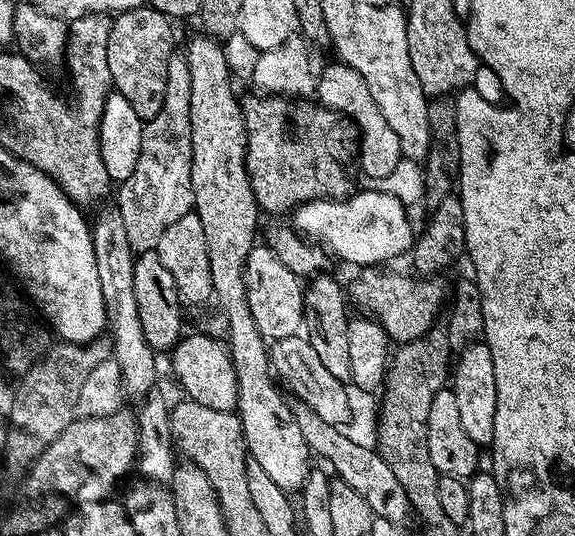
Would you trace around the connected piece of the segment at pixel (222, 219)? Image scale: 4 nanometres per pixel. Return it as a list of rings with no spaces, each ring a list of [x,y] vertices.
[[[197,33],[190,39],[190,44],[184,48],[188,61],[188,74],[192,77],[192,193],[194,194],[194,211],[200,217],[200,225],[204,225],[204,241],[208,249],[208,265],[212,273],[214,286],[213,298],[218,310],[224,312],[228,321],[228,337],[225,342],[230,349],[230,360],[238,378],[238,420],[244,429],[244,441],[249,458],[280,489],[294,493],[302,486],[302,482],[310,475],[312,454],[310,447],[304,441],[293,409],[287,396],[278,392],[275,376],[270,366],[270,353],[267,340],[263,339],[252,313],[248,309],[246,296],[246,262],[248,253],[256,246],[254,234],[258,231],[258,215],[260,208],[252,193],[252,185],[246,168],[246,122],[242,116],[242,105],[239,92],[234,92],[235,84],[228,69],[228,61],[224,57],[224,49],[219,40],[205,34]]]

